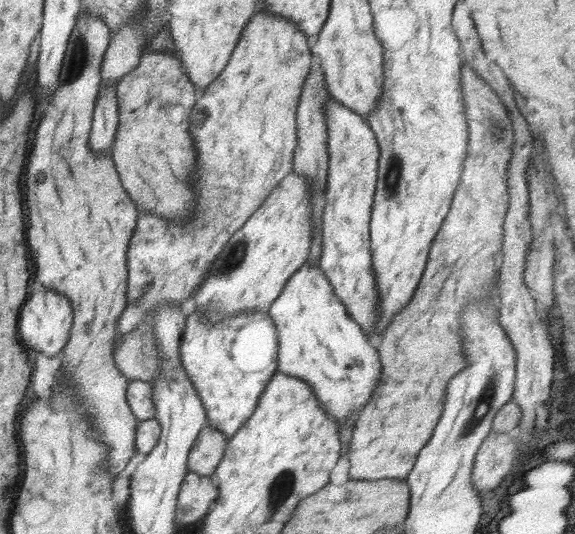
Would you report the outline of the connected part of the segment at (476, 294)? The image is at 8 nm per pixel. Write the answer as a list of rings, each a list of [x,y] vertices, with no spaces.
[[[461,67],[461,93],[463,93],[464,115],[469,127],[467,142],[467,158],[463,162],[463,173],[447,217],[429,250],[427,265],[415,289],[411,302],[387,325],[387,330],[381,334],[383,344],[379,345],[379,360],[383,364],[382,380],[380,381],[371,401],[358,414],[351,440],[347,447],[347,461],[351,464],[348,479],[375,481],[377,479],[407,479],[413,470],[416,457],[431,439],[433,430],[443,413],[443,404],[447,394],[447,385],[465,366],[467,359],[463,351],[460,335],[460,312],[468,303],[487,303],[486,295],[493,290],[495,276],[500,271],[503,249],[503,222],[509,206],[509,191],[507,191],[507,164],[513,154],[515,133],[511,121],[497,99],[497,94],[470,67]]]

